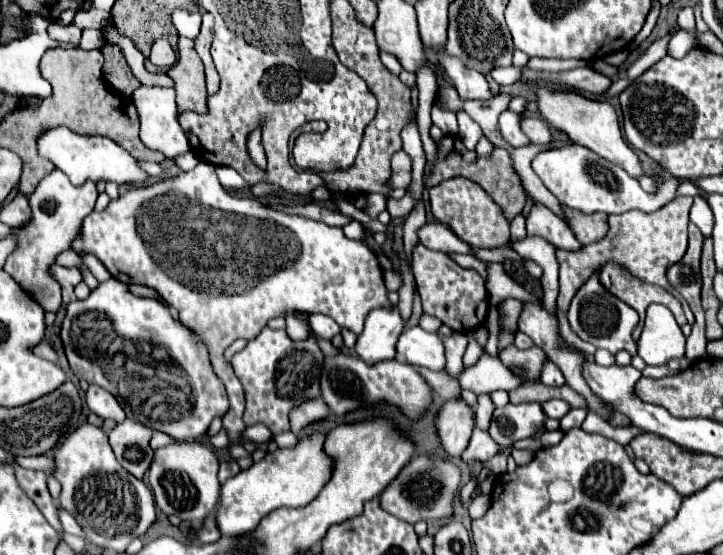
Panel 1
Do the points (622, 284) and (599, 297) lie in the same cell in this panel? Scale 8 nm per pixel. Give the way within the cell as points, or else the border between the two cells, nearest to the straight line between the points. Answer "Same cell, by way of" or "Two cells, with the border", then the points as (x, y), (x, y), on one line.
Two cells, with the border (599, 273), (601, 286), (604, 286), (605, 290), (608, 290), (613, 296), (616, 296), (638, 312), (639, 323), (633, 333), (633, 337), (637, 341)

